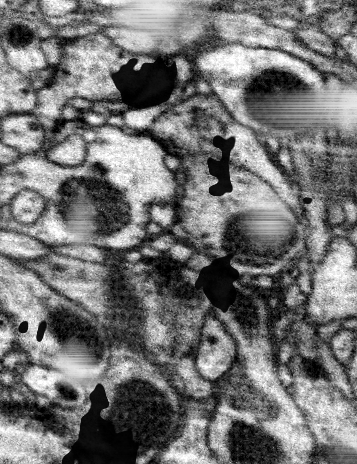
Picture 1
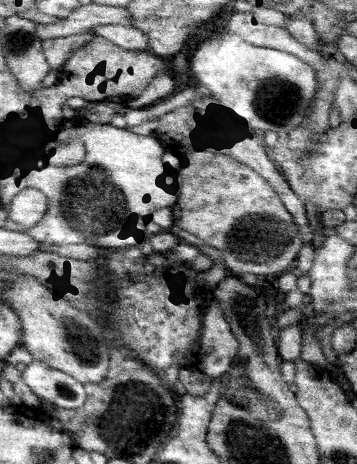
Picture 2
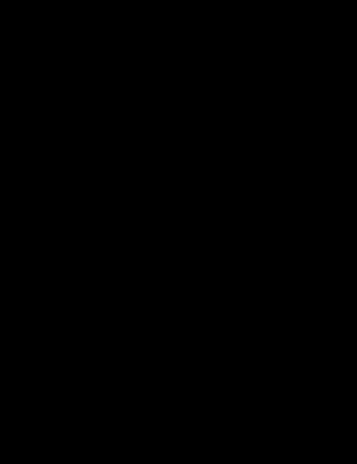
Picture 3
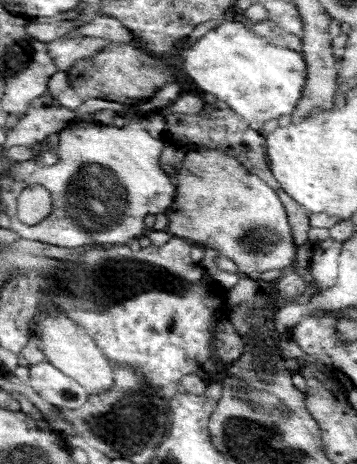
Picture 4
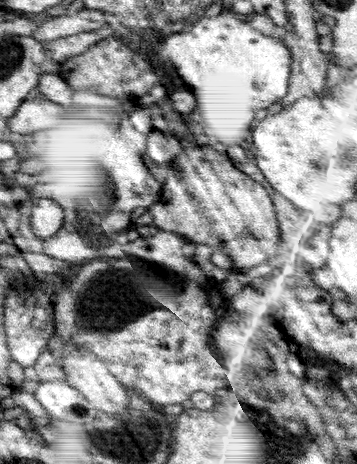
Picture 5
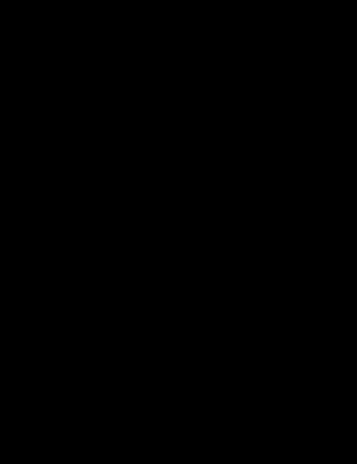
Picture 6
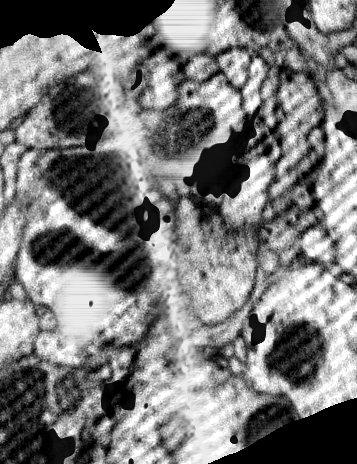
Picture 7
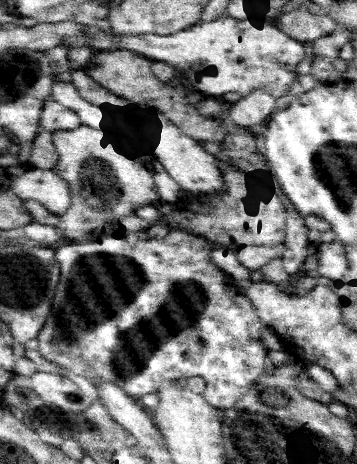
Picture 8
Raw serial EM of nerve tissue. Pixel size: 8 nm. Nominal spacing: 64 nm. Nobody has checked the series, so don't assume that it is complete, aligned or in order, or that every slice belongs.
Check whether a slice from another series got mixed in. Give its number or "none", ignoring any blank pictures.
none

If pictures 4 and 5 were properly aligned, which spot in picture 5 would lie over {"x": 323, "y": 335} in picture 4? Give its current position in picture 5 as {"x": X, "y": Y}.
{"x": 315, "y": 320}

